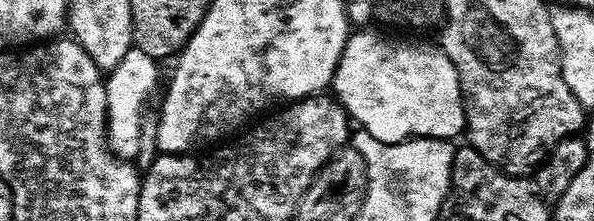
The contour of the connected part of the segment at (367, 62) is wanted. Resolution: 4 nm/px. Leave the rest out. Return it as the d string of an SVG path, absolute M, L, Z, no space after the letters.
M359 28L348 37L345 48L339 57L339 63L335 69L333 79L333 94L340 106L347 111L352 119L359 121L358 125L369 132L378 142L406 142L408 138L445 138L455 140L455 137L462 135L465 130L465 115L463 113L463 93L459 87L459 77L457 68L453 68L453 60L445 56L442 45L431 42L402 42L399 38L390 38L382 29L376 28Z

